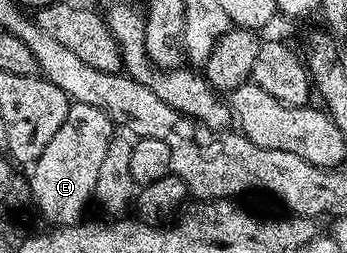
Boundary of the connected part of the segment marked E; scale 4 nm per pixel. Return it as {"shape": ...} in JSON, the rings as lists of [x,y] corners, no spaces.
{"shape":[[[72,103],[66,113],[66,121],[62,121],[58,133],[50,140],[50,145],[42,149],[42,157],[31,164],[32,176],[26,182],[32,194],[31,202],[56,227],[73,227],[85,218],[84,210],[88,202],[93,202],[96,194],[98,173],[102,169],[102,160],[106,157],[106,149],[114,138],[114,121],[102,109],[94,109],[94,105]]]}

